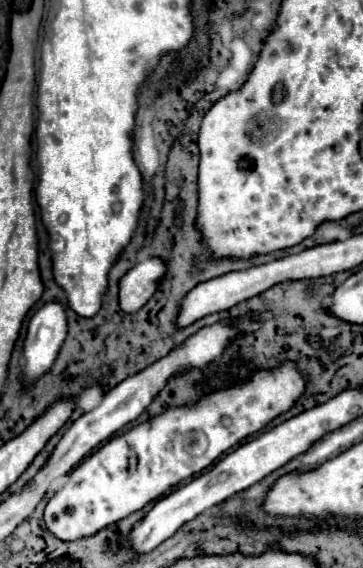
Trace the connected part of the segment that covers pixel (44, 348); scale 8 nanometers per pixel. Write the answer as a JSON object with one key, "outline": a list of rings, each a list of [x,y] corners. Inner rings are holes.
{"outline":[[[50,300],[36,310],[30,318],[28,336],[24,340],[24,376],[28,382],[50,370],[66,334],[66,310],[58,300]]]}

